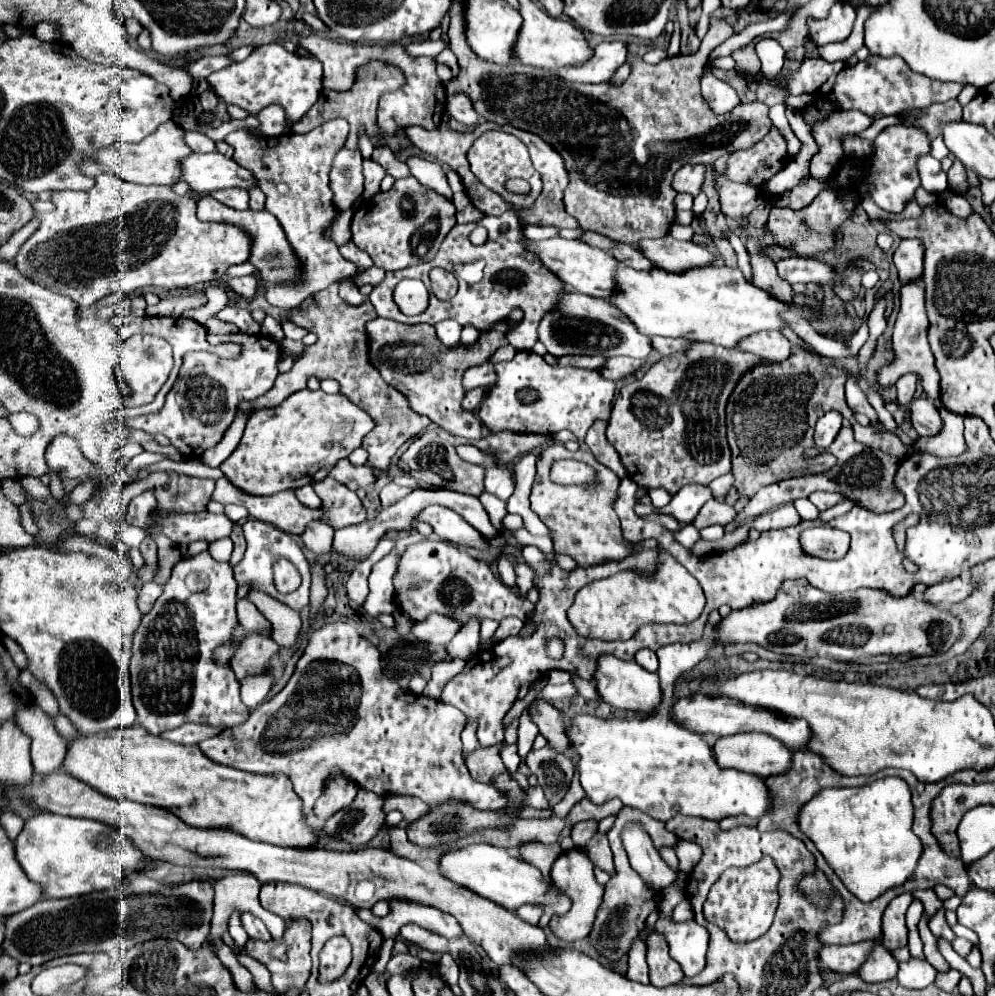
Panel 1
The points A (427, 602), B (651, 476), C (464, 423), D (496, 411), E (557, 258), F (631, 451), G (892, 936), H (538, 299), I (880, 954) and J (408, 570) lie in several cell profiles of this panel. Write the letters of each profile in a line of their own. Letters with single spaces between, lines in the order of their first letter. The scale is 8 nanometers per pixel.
A J
B F
C
D
E
G
H
I

